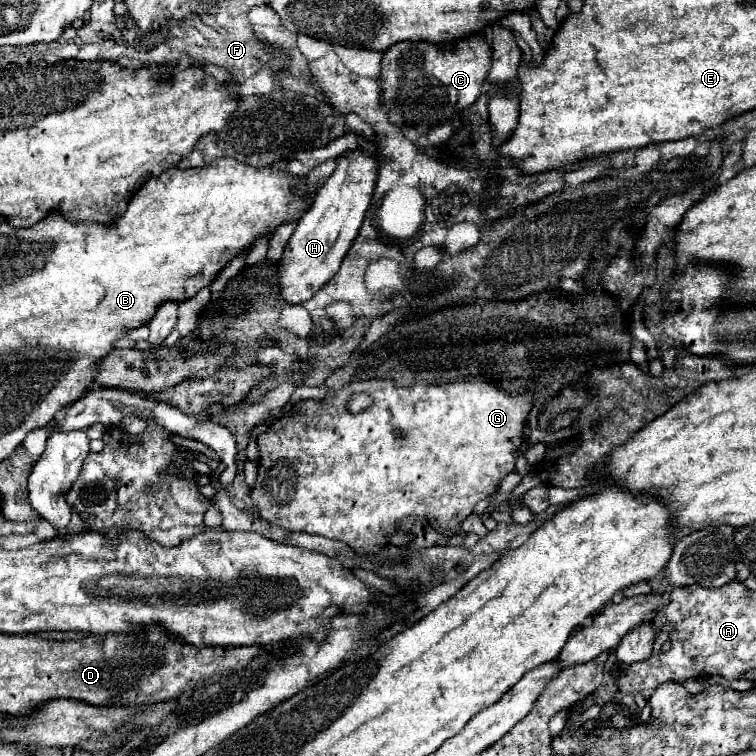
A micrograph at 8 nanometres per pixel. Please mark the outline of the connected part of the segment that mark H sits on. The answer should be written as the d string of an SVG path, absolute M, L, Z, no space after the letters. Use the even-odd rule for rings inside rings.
M344 152L338 158L338 166L334 174L326 180L324 186L318 188L314 196L314 204L300 218L294 234L290 236L282 260L280 260L280 294L286 304L302 304L310 300L340 268L346 252L354 244L358 230L362 226L364 214L370 206L374 188L378 180L376 158L362 152Z

